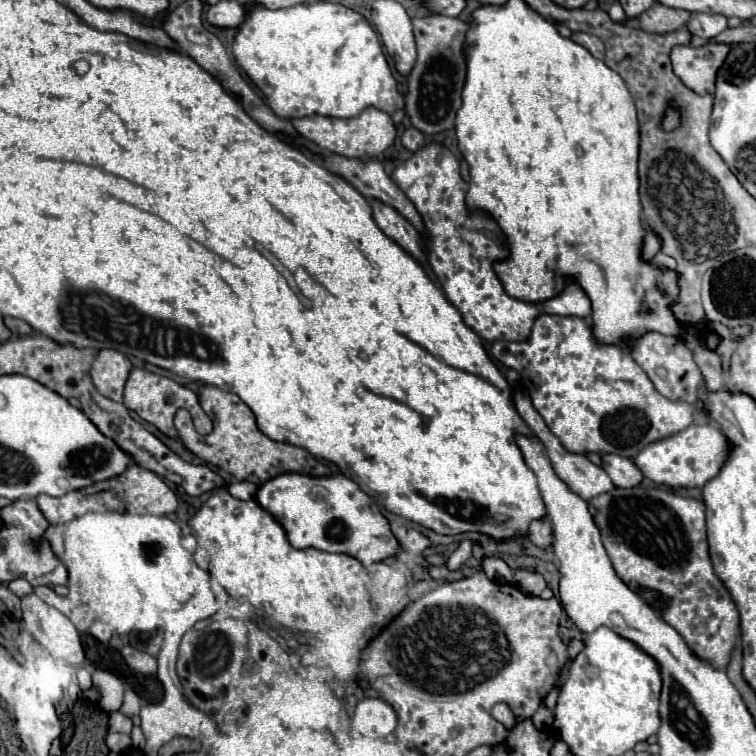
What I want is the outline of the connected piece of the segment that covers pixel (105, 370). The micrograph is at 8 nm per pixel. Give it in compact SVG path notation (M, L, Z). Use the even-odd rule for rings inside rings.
M104 348L104 350L100 350L98 358L94 360L90 376L102 396L106 396L114 402L122 402L124 384L128 380L130 368L132 368L132 364L124 354L120 354L118 350L112 350L112 348Z

